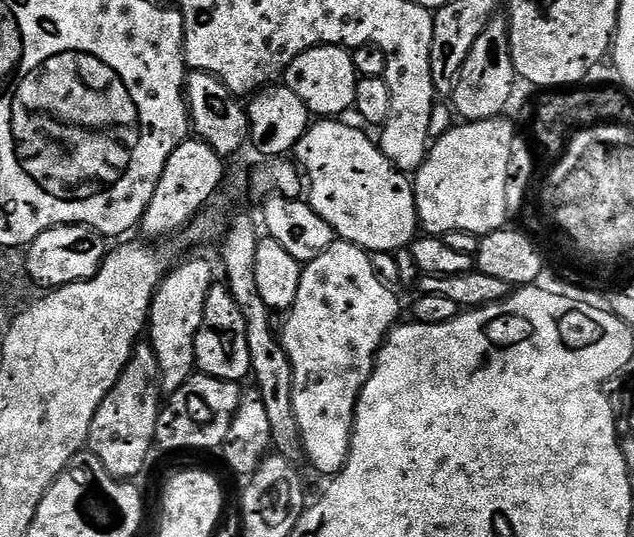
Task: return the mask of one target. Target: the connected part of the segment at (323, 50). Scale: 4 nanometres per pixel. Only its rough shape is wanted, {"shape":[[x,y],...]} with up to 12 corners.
{"shape":[[350,52],[300,54],[285,86],[314,118],[345,117],[359,79]]}

